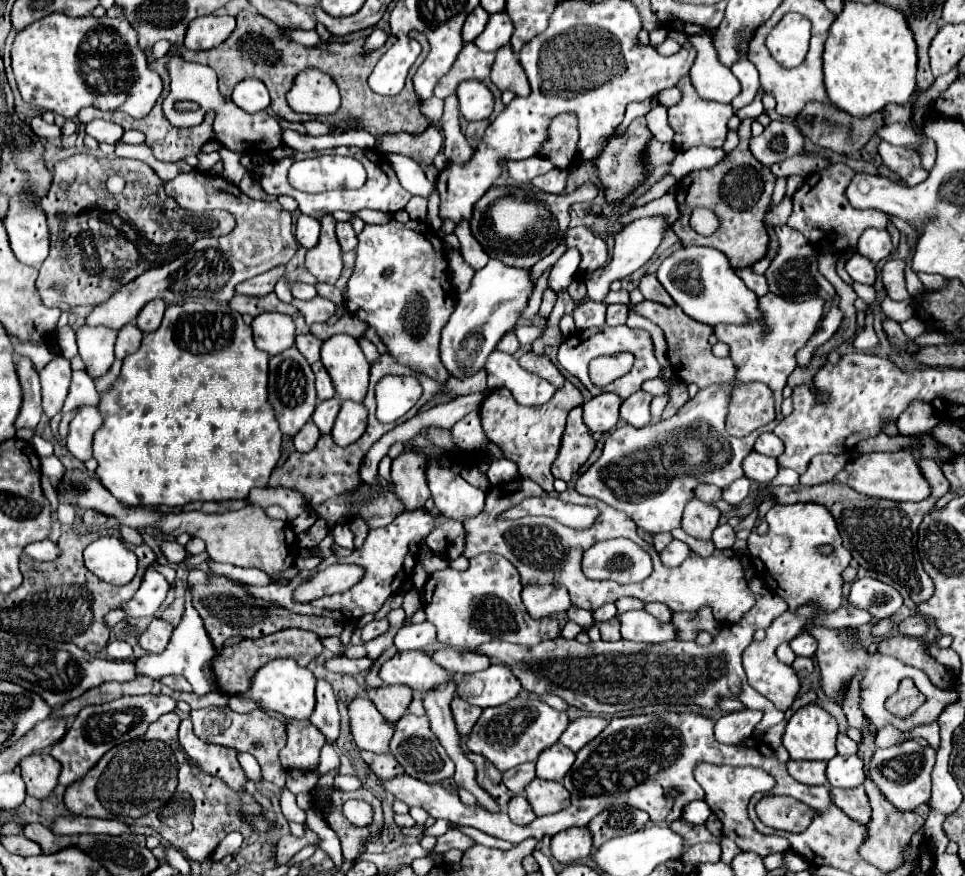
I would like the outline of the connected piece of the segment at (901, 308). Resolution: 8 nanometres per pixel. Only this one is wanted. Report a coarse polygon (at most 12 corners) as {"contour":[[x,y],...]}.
{"contour":[[891,298],[881,302],[885,316],[905,322],[913,316],[911,300],[893,302]]}

